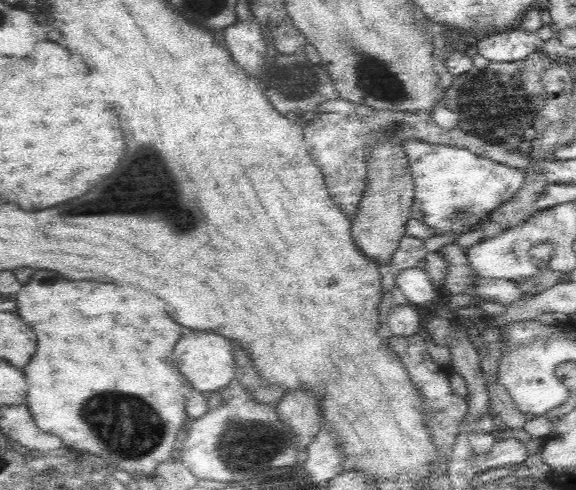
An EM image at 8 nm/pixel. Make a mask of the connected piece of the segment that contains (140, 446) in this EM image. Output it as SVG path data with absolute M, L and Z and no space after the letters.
M37 270L33 276L31 276L31 280L17 292L17 313L19 316L25 321L29 322L29 326L33 328L33 332L37 334L37 352L33 354L33 358L29 360L29 364L25 364L23 368L23 372L25 373L25 378L27 381L27 400L25 400L26 405L29 407L30 413L33 416L35 421L35 425L42 431L48 432L50 435L57 436L62 440L64 447L68 446L73 448L73 450L85 450L88 456L93 456L93 454L97 454L97 456L101 456L101 458L105 458L105 460L109 460L109 462L113 462L117 468L121 468L121 470L127 470L127 472L131 472L131 474L137 474L137 472L141 472L141 474L153 474L155 470L157 470L157 466L161 466L163 462L167 462L167 460L171 459L172 452L174 449L178 448L177 435L180 430L184 430L186 428L181 428L185 422L187 424L190 423L190 419L186 413L186 402L187 396L189 392L193 389L190 386L190 382L187 382L183 376L181 376L181 372L175 368L175 362L171 360L171 352L173 352L173 348L175 348L175 342L181 338L181 326L177 326L171 318L169 318L169 314L165 312L165 302L159 298L159 294L157 292L151 292L151 290L145 290L143 286L135 286L135 284L115 284L115 282L93 282L93 280L65 280L65 278L61 278L57 272L45 272L45 270Z

